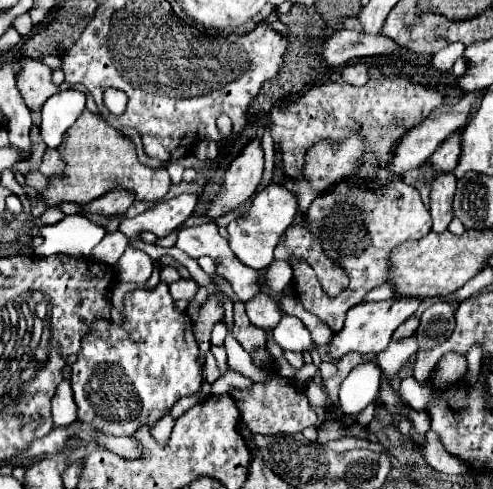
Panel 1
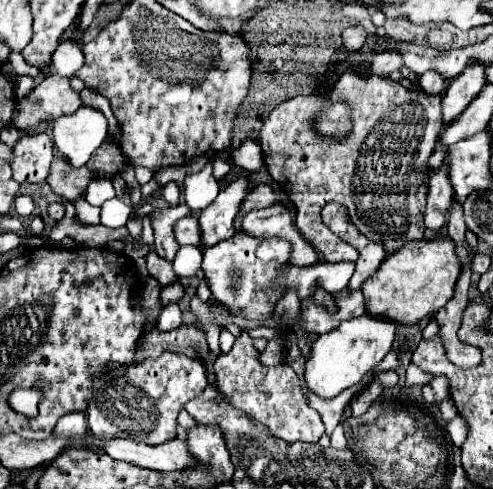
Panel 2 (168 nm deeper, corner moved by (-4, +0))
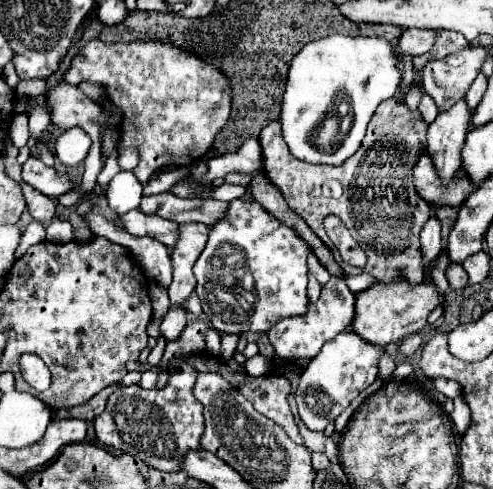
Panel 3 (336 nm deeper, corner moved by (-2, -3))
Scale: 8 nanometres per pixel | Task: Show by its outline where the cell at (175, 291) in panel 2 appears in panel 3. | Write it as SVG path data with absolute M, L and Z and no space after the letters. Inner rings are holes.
M173 306L167 312L167 316L163 318L163 322L161 322L161 332L163 332L165 340L177 340L181 336L181 332L183 332L185 324L187 324L187 318L185 318L183 308L181 306Z

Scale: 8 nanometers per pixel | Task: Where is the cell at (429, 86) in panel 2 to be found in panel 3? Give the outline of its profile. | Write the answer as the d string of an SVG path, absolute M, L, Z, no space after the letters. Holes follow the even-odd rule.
M423 92L423 100L421 100L421 104L419 104L419 112L421 112L421 116L423 116L423 120L425 120L427 124L431 124L431 122L435 120L435 116L437 116L437 106L435 106L433 98L427 96L425 92Z

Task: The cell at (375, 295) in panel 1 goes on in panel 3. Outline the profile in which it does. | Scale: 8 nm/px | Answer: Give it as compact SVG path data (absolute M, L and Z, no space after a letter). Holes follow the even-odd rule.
M331 278L321 288L319 300L309 304L309 312L305 316L295 316L293 320L279 320L267 332L271 346L275 350L275 356L285 358L285 360L301 360L301 358L311 360L313 356L317 356L317 352L321 350L325 342L333 340L333 336L349 328L353 320L353 312L355 312L355 294L343 284L341 278Z

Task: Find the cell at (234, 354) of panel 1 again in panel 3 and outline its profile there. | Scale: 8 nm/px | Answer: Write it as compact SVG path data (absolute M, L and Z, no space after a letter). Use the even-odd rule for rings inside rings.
M211 328L205 334L205 344L207 344L207 352L213 356L219 356L219 346L221 346L221 334L213 332Z

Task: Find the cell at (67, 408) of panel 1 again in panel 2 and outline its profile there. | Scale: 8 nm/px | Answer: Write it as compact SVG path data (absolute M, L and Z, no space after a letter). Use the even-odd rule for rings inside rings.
M67 413L63 415L57 425L55 425L55 435L63 435L63 437L81 437L83 433L87 433L87 419L85 419L85 413Z

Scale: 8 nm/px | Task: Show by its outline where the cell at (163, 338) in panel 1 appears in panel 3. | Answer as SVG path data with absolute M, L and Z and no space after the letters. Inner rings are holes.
M173 360L169 384L163 390L143 390L137 384L117 388L109 396L105 412L95 418L97 440L115 450L129 452L141 458L145 464L163 472L179 472L183 464L181 458L185 458L189 450L201 450L199 438L205 430L203 406L191 394L195 378L197 372L191 364L183 360Z

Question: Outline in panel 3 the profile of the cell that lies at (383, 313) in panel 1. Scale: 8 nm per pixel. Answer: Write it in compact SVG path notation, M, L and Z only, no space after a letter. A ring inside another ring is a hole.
M345 330L321 348L321 352L307 364L301 374L299 388L295 390L295 402L299 418L313 432L323 432L329 422L333 422L377 376L377 362L385 348L373 346L361 340L357 334Z

